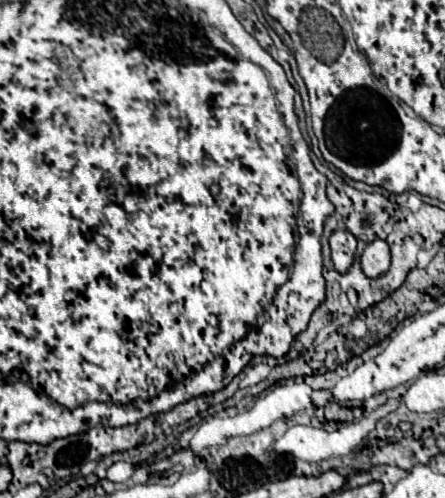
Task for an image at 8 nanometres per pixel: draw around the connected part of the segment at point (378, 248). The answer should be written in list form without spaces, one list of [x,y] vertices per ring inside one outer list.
[[[374,240],[362,254],[362,272],[368,278],[378,278],[390,268],[390,248],[384,240]]]

